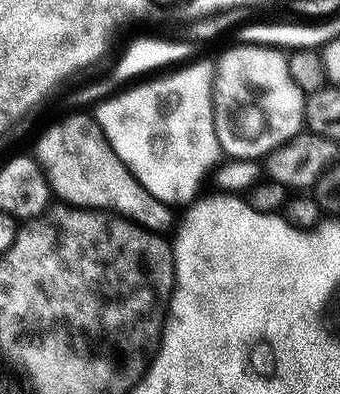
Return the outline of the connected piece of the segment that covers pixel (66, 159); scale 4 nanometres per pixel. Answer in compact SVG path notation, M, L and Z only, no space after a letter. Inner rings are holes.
M77 112L74 116L65 116L62 120L57 120L41 137L37 140L37 152L35 151L35 159L38 164L40 164L41 169L45 172L45 177L49 182L49 186L52 195L56 197L58 201L64 202L66 204L72 204L74 208L100 208L106 212L115 212L118 216L126 216L128 220L133 220L137 224L142 224L143 227L148 228L150 232L155 232L158 234L168 233L168 228L175 224L175 216L173 220L174 209L168 204L159 202L159 198L155 198L151 194L147 194L147 190L142 186L142 184L135 179L131 174L131 170L122 162L119 158L119 154L115 154L115 150L111 150L111 146L107 142L107 138L103 134L103 130L99 125L97 125L96 119L92 115L84 116L83 113Z

